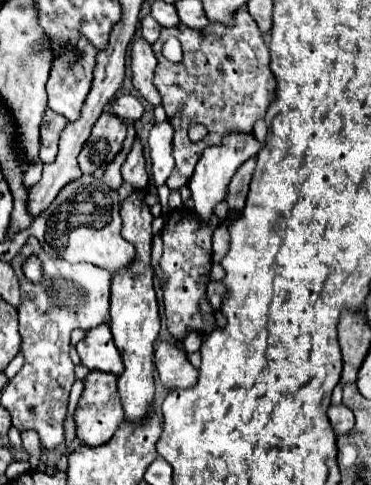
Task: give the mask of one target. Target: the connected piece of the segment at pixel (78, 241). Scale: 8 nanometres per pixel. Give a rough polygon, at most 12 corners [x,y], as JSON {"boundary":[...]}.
{"boundary":[[67,183],[29,231],[51,257],[117,273],[135,257],[119,195]]}

